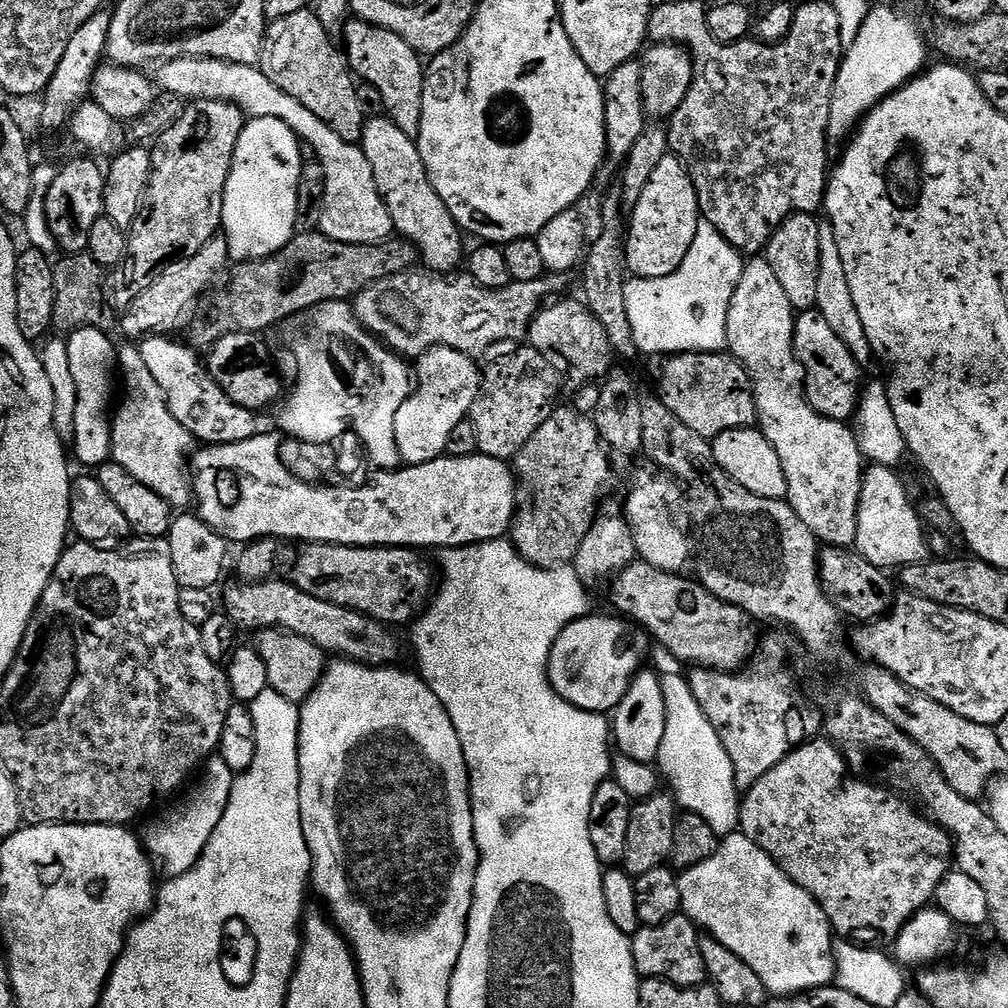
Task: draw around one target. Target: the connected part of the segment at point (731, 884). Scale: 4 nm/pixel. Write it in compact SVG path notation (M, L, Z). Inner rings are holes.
M743 834L723 837L720 841L720 847L716 849L714 855L706 858L706 862L702 862L698 866L683 869L679 873L679 878L680 889L682 890L680 907L683 915L689 916L695 922L697 928L703 930L707 935L712 936L718 942L722 942L722 946L726 946L726 950L734 950L734 954L738 954L738 958L742 958L742 962L746 962L746 966L750 966L750 970L754 970L754 974L758 974L758 978L762 978L766 990L772 996L796 996L799 992L809 992L815 988L827 988L836 980L834 933L832 924L826 918L822 906L818 906L815 898L806 890L802 890L802 886L795 884L774 862L774 858L770 858L770 854L766 854L766 850L758 847L750 837Z

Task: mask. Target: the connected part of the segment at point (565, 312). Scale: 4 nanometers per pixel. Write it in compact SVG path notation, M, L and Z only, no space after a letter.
M560 300L548 302L541 307L528 327L527 343L538 354L552 361L552 367L562 370L573 380L576 386L599 381L613 371L612 343L606 338L606 330L602 330L602 322L591 312L587 304L576 300Z

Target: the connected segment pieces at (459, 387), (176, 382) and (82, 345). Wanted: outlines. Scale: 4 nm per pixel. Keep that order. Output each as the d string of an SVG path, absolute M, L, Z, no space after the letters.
M446 346L432 348L415 361L412 395L400 407L394 418L394 442L398 442L398 454L405 465L425 464L431 460L437 460L438 457L447 453L450 430L454 430L454 426L458 426L458 422L469 419L474 402L480 393L482 368L476 363L477 361L465 352L459 352Z
M152 334L145 344L139 345L142 359L146 366L150 366L150 374L154 374L154 382L162 386L164 399L168 401L170 410L182 426L197 441L205 445L233 444L234 442L246 442L258 434L256 428L257 413L248 408L238 406L218 386L218 382L212 380L212 373L208 371L205 361L198 357L197 349L187 343L179 344L171 340L168 334Z
M80 328L77 332L71 333L67 337L68 349L70 350L70 374L74 374L74 386L78 386L78 406L74 409L74 438L70 441L70 452L74 457L76 455L76 460L80 464L85 464L85 469L95 470L102 464L107 464L112 459L112 416L110 413L114 408L114 400L112 404L112 379L117 379L118 376L118 348L117 345L112 345L111 335L108 332L103 332L97 328Z

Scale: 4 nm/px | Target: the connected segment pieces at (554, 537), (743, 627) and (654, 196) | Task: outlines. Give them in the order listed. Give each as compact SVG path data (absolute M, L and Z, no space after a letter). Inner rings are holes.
M560 406L551 418L542 422L534 438L530 438L530 442L526 442L524 449L514 457L516 479L522 485L523 495L524 492L528 495L528 501L525 504L523 501L517 511L510 529L510 539L523 560L537 564L539 568L554 568L567 565L575 557L584 533L592 527L598 505L605 495L604 487L612 472L608 456L609 449L602 443L595 419L591 415L578 413L572 406Z
M633 562L625 566L621 572L616 573L614 579L611 581L612 584L612 604L617 613L621 617L627 618L631 623L641 627L645 632L648 633L649 637L653 641L656 640L673 656L676 660L681 660L682 663L688 664L687 666L695 666L698 668L712 668L715 672L738 672L741 671L753 659L754 653L758 648L758 636L756 640L756 628L757 625L754 623L753 617L748 615L746 610L742 610L738 606L734 606L730 602L718 599L714 594L710 594L710 590L706 590L704 585L700 583L699 579L691 578L692 580L686 580L686 576L677 574L675 572L663 572L658 570L654 566L643 562Z
M669 154L654 169L650 182L646 182L646 190L642 190L638 206L630 209L624 245L627 271L641 280L666 278L666 274L674 274L674 270L682 266L690 246L694 246L694 234L698 234L701 219L700 199L694 190L694 182L684 163Z

